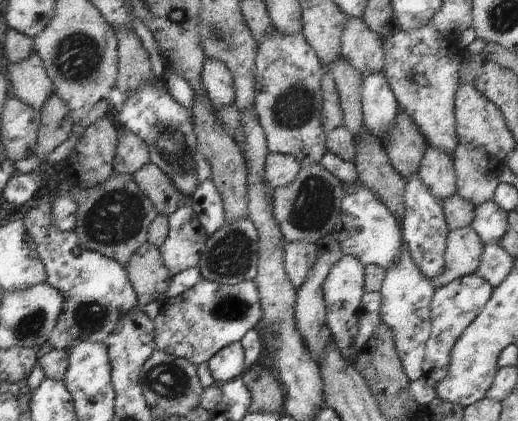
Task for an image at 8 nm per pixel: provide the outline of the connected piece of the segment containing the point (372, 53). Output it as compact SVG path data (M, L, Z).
M349 17L341 36L341 54L364 78L372 72L384 72L384 38L356 17Z

